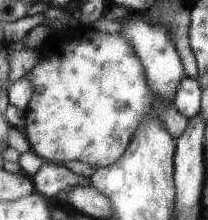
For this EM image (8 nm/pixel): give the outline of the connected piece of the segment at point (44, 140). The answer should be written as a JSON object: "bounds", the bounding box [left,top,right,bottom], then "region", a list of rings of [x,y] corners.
{"bounds":[23,25,189,168],"region":[[[80,25],[80,27],[63,26],[56,34],[48,38],[48,42],[45,42],[45,46],[46,50],[44,51],[44,54],[42,54],[39,64],[26,74],[26,76],[32,81],[33,95],[25,109],[27,124],[26,129],[23,131],[25,138],[31,146],[32,152],[36,153],[45,161],[59,165],[72,163],[74,161],[82,161],[83,163],[90,163],[96,168],[114,164],[127,150],[134,134],[136,134],[138,128],[140,128],[142,122],[144,122],[146,115],[156,115],[157,117],[160,117],[174,139],[178,139],[182,135],[182,132],[185,132],[186,128],[189,127],[189,120],[184,118],[184,116],[178,112],[176,106],[170,104],[168,100],[156,97],[153,94],[153,90],[148,84],[148,78],[142,60],[137,55],[133,46],[120,33],[101,33],[91,26],[83,25]]]}

